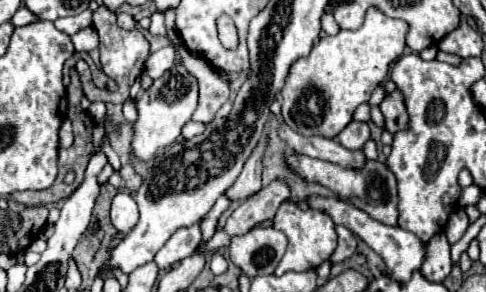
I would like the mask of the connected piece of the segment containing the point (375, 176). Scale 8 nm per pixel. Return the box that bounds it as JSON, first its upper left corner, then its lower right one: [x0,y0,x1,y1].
[288,155,398,225]

